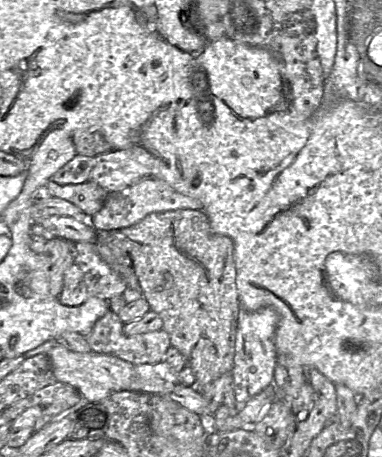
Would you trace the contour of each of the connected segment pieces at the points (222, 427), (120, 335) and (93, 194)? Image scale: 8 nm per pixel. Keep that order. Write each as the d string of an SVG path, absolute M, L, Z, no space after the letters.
M269 385L250 398L234 416L224 420L216 420L214 416L200 416L205 432L224 433L237 429L253 431L254 425L265 416L275 399L275 386Z
M110 310L94 324L86 340L91 351L116 356L134 366L162 362L171 346L163 329L127 336L119 315Z
M92 180L81 184L59 185L52 181L46 184L52 197L70 202L86 216L93 216L104 205L108 192Z

